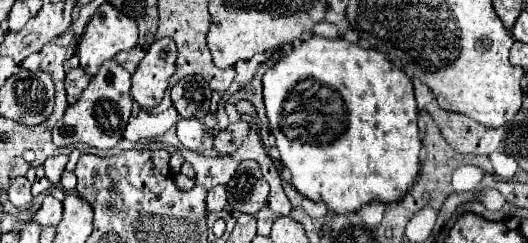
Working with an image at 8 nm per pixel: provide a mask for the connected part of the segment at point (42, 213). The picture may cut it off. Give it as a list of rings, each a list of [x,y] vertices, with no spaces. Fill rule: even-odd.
[[[46,195],[46,197],[44,197],[40,209],[38,209],[36,215],[32,217],[32,221],[38,223],[40,227],[44,227],[44,223],[56,227],[56,225],[60,223],[60,219],[62,219],[62,203],[56,201],[52,195]]]

